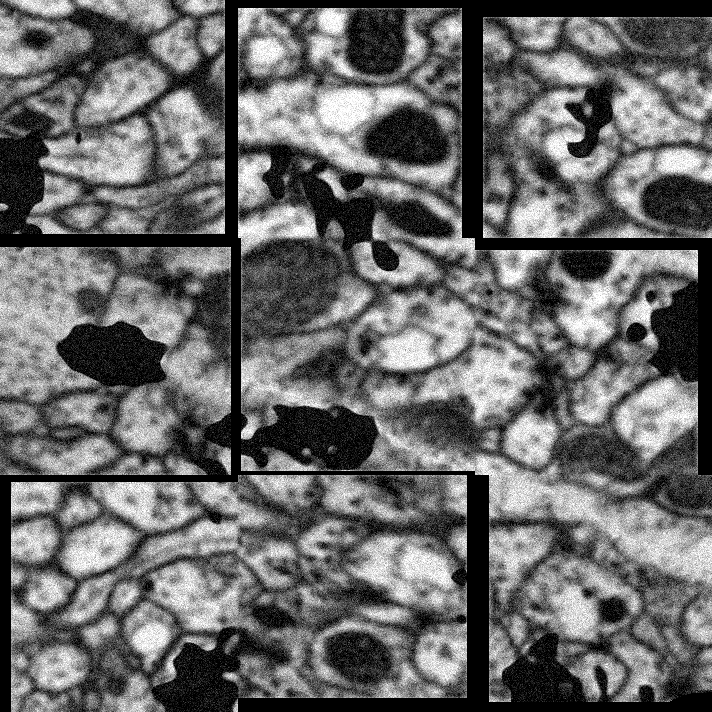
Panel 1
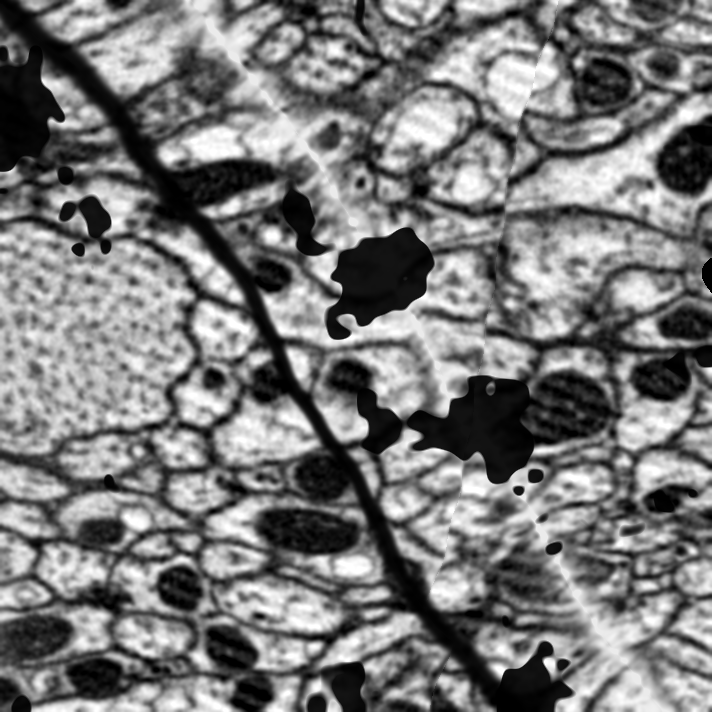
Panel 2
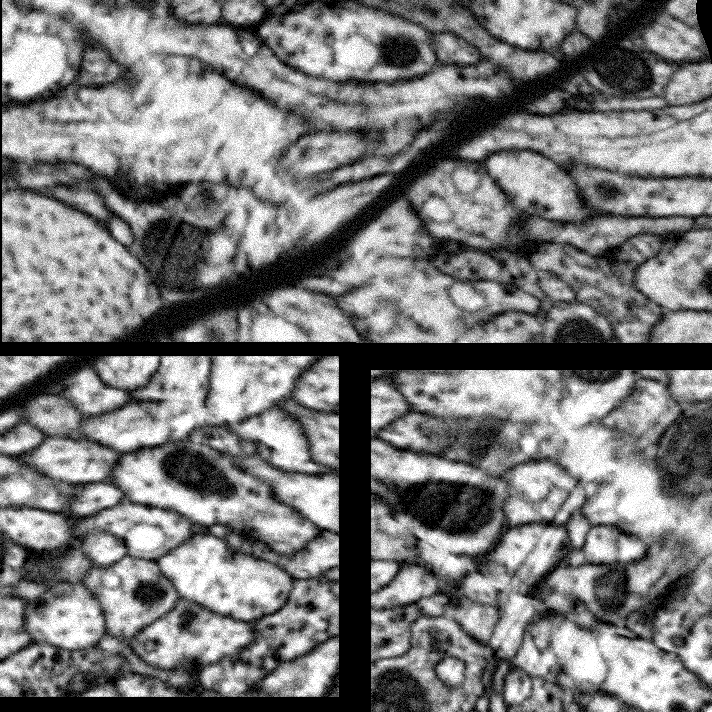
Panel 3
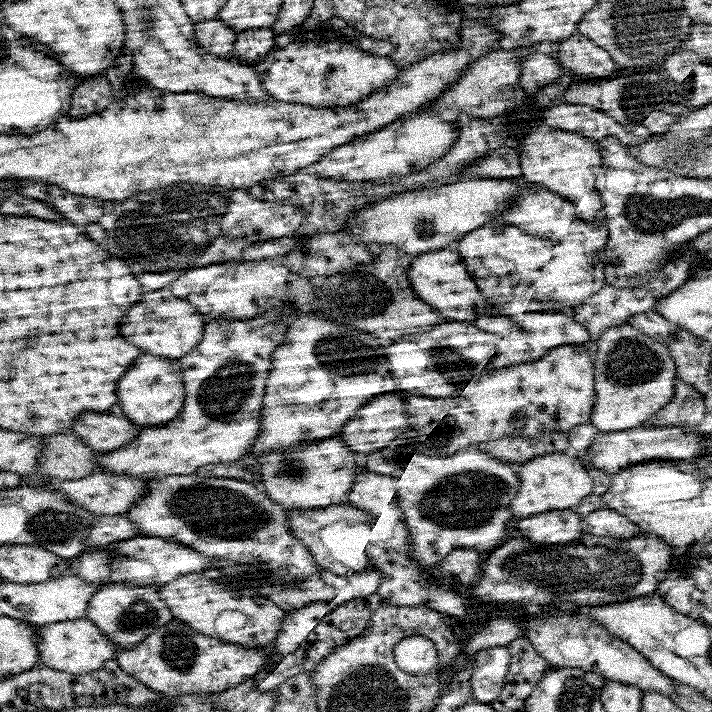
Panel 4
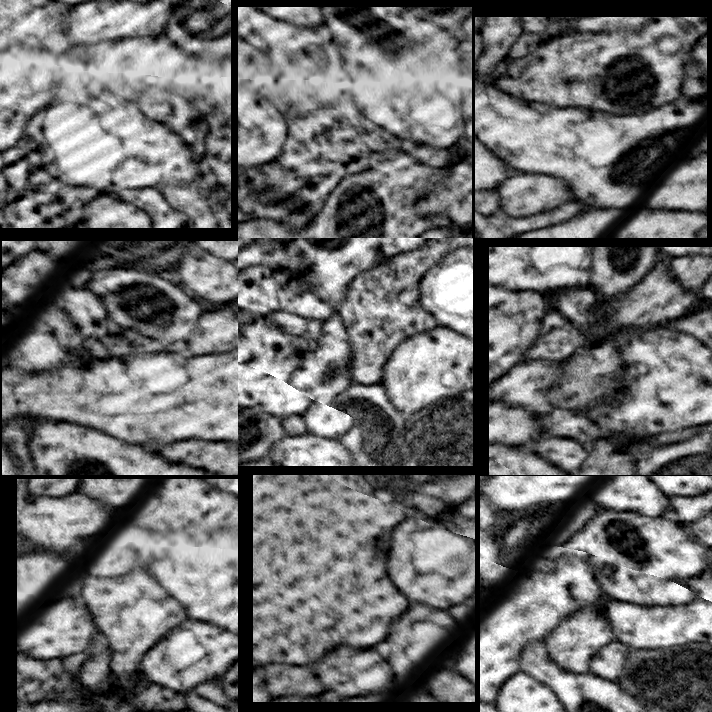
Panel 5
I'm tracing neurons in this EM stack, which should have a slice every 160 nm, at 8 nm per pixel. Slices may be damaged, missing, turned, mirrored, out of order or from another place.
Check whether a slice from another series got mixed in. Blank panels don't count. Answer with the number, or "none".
none

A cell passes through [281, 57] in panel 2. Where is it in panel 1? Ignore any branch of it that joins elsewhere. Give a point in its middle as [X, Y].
[217, 34]

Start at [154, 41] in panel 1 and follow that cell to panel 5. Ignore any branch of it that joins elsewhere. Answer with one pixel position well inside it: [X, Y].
[692, 272]

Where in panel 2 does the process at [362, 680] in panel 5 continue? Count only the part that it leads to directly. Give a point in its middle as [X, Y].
[184, 449]

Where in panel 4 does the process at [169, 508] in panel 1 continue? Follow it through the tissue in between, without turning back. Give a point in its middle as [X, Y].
[225, 517]

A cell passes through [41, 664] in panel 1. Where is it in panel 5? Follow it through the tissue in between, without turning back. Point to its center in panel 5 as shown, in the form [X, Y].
[48, 632]

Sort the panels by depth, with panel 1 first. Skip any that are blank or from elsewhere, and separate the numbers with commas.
1, 5, 3, 4, 2

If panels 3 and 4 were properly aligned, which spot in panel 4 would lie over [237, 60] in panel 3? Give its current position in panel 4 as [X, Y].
[241, 96]

